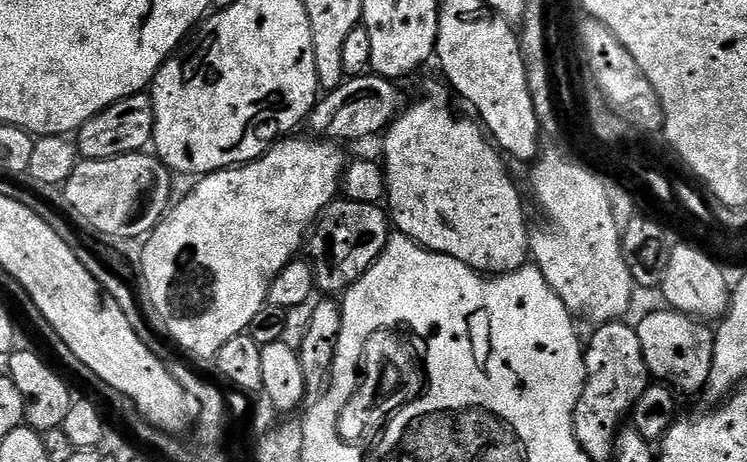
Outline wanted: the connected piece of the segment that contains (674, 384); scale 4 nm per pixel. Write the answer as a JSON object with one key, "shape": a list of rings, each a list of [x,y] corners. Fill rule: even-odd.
{"shape":[[[663,311],[652,312],[649,316],[642,317],[640,324],[635,325],[649,377],[653,381],[667,384],[677,393],[699,393],[710,374],[711,358],[714,354],[713,329],[707,328],[704,325],[707,323],[687,316],[684,312]]]}

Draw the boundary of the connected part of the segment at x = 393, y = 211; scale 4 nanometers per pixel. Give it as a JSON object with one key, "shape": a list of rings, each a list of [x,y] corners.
{"shape":[[[428,96],[411,104],[388,125],[382,136],[386,208],[395,231],[431,252],[458,258],[458,262],[481,274],[512,272],[524,267],[529,259],[530,228],[524,225],[524,210],[504,165],[505,157],[475,119],[463,120],[448,109],[446,97]]]}

